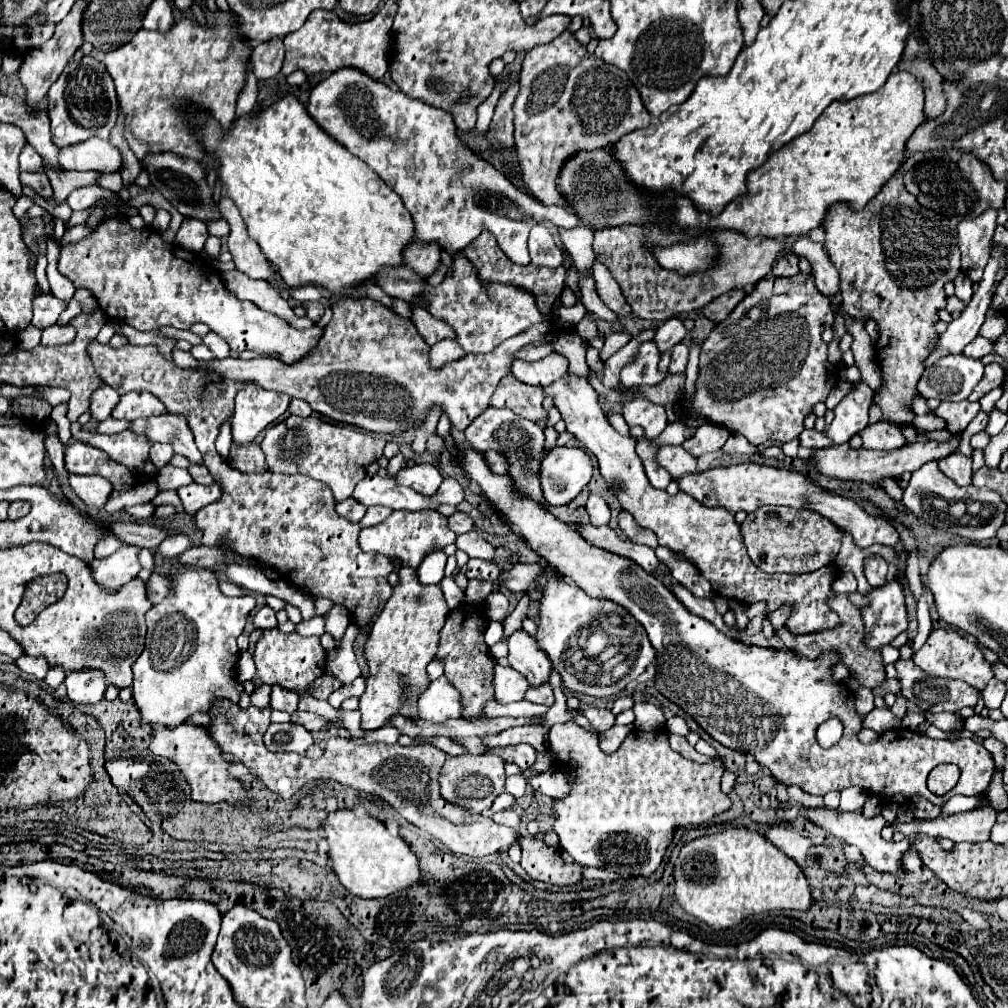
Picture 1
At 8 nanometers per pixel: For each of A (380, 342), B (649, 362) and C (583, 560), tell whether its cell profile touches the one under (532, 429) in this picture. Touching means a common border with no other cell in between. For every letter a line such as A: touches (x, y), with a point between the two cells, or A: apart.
A: touches (476, 419)
B: apart
C: touches (521, 497)

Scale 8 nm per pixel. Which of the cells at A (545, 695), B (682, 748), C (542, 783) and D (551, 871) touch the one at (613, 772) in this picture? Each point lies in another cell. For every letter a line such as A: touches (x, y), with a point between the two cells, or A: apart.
A: apart
B: touches (686, 757)
C: touches (566, 778)
D: touches (571, 856)

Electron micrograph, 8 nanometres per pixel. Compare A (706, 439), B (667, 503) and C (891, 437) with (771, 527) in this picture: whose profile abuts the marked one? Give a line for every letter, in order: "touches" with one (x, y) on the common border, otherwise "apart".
A: apart
B: touches (766, 571)
C: apart

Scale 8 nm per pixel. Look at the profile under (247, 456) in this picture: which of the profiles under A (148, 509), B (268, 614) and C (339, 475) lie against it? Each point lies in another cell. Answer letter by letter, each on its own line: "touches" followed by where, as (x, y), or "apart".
A: apart
B: apart
C: touches (264, 456)

